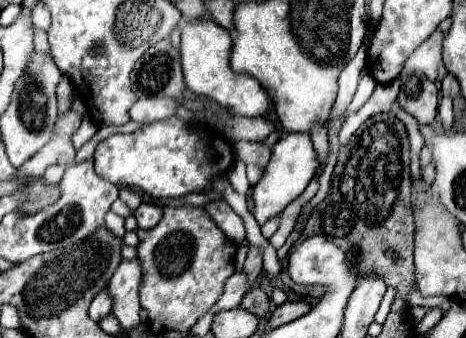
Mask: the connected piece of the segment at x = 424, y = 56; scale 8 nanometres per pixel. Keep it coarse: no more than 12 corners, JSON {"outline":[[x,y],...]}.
{"outline":[[434,31],[404,63],[402,73],[436,81],[444,33]]}

